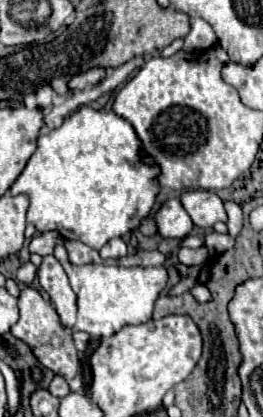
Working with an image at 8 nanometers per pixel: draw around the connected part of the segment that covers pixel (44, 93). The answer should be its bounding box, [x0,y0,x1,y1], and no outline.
[36,86,54,110]

